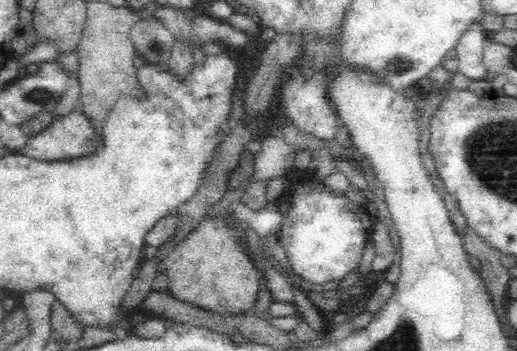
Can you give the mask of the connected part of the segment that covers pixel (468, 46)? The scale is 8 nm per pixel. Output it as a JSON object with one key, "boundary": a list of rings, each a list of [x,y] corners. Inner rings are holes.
{"boundary":[[[472,18],[466,24],[455,45],[460,74],[476,81],[486,79],[489,70],[485,67],[482,53],[488,36],[489,33],[481,26],[481,20],[478,18]]]}

